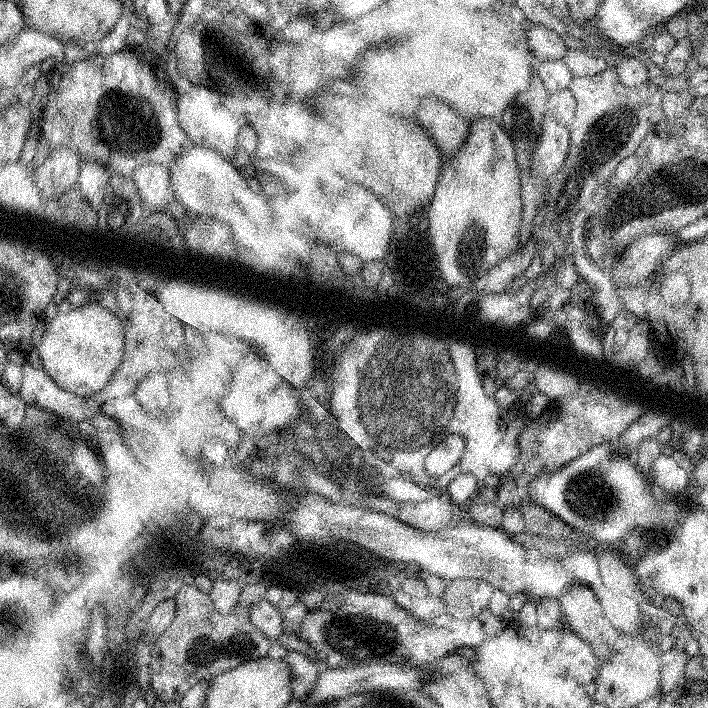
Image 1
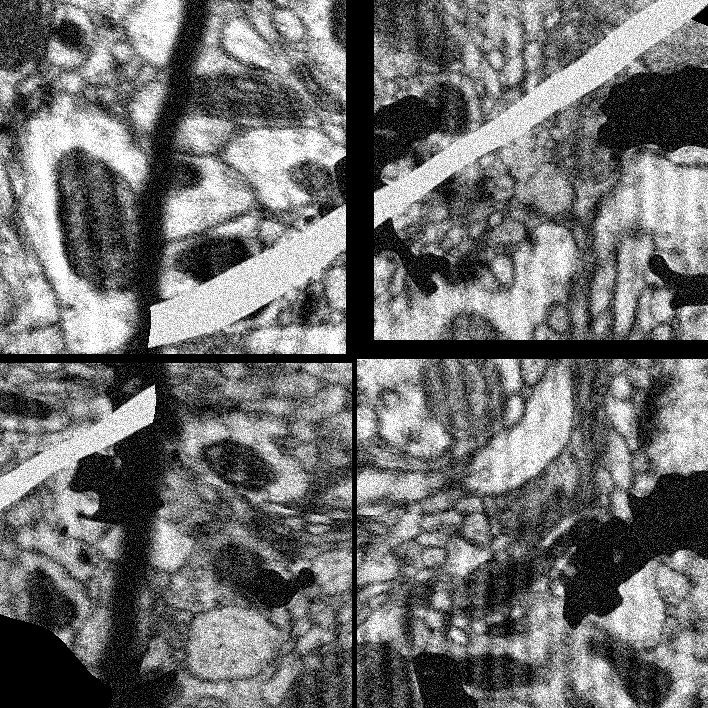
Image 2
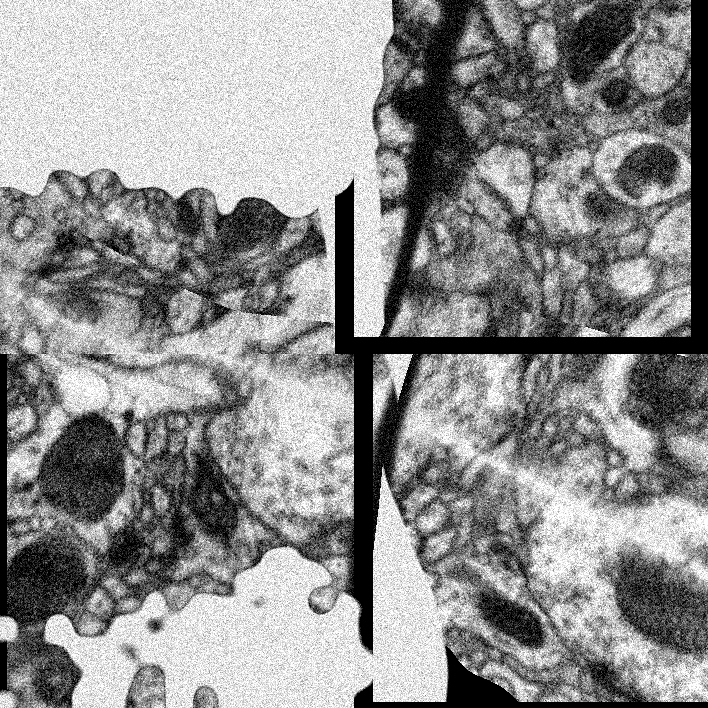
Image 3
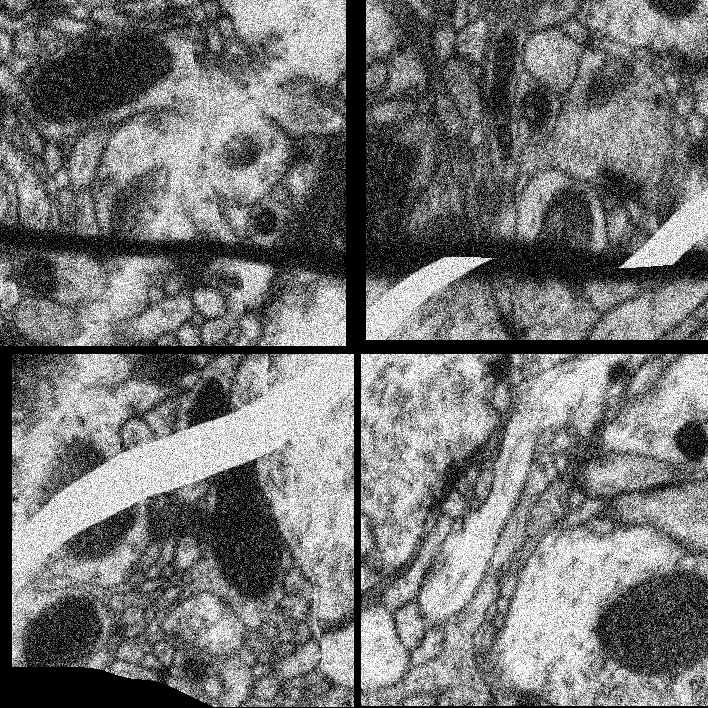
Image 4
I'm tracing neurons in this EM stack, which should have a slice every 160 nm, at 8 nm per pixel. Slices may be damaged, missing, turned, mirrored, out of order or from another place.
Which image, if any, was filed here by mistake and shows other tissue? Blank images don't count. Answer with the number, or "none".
none

